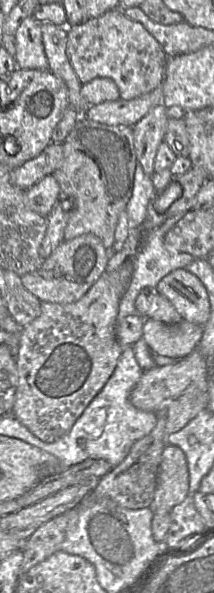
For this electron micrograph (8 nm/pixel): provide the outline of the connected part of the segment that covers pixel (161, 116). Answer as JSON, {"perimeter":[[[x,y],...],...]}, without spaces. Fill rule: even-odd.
{"perimeter":[[[158,105],[132,126],[137,161],[150,177],[155,173],[155,156],[159,145],[164,141],[171,115],[173,112],[163,105]]]}

